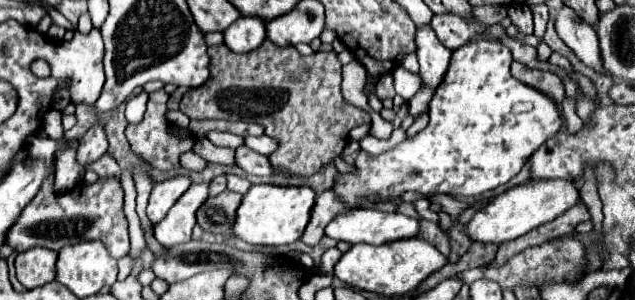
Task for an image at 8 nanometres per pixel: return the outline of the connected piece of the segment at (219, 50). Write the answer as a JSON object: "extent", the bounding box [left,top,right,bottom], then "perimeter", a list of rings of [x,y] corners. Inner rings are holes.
{"extent":[181,39,371,175],"perimeter":[[[267,39],[263,45],[255,51],[237,55],[231,53],[225,45],[209,47],[207,49],[211,57],[211,77],[195,89],[189,89],[187,95],[181,99],[181,111],[189,119],[225,119],[225,121],[253,121],[261,123],[265,127],[265,135],[275,137],[281,143],[281,149],[277,149],[273,155],[269,155],[269,161],[289,173],[295,175],[315,175],[321,171],[327,163],[331,163],[337,155],[341,155],[343,147],[349,141],[349,131],[357,125],[371,123],[371,117],[367,111],[349,105],[341,97],[341,61],[337,59],[335,51],[317,51],[309,57],[299,55],[295,47],[275,47]]]}

